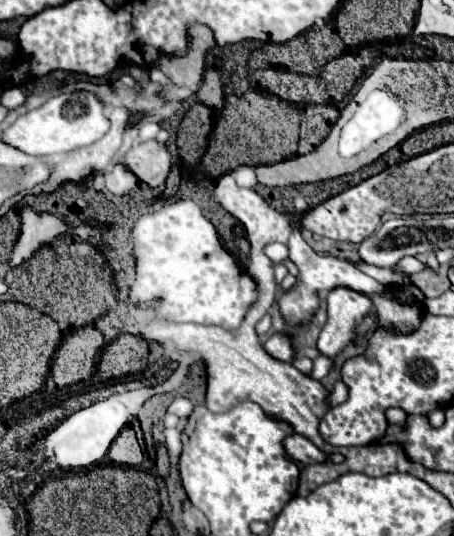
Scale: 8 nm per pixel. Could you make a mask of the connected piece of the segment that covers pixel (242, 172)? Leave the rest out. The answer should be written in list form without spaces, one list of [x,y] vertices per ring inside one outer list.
[[[238,167],[236,171],[232,171],[236,183],[240,187],[254,187],[258,185],[258,179],[256,179],[256,173],[254,173],[254,167]]]

